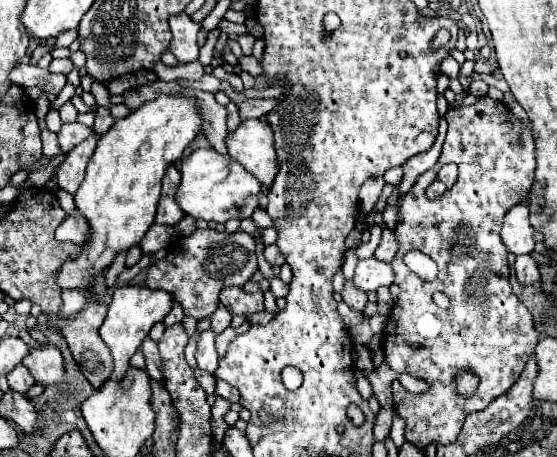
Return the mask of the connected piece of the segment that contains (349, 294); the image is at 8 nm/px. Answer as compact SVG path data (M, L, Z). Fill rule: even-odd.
M351 281L345 283L345 289L343 289L343 301L353 309L353 311L359 311L363 313L365 305L367 305L367 293L361 291L361 289L355 289L355 285Z

